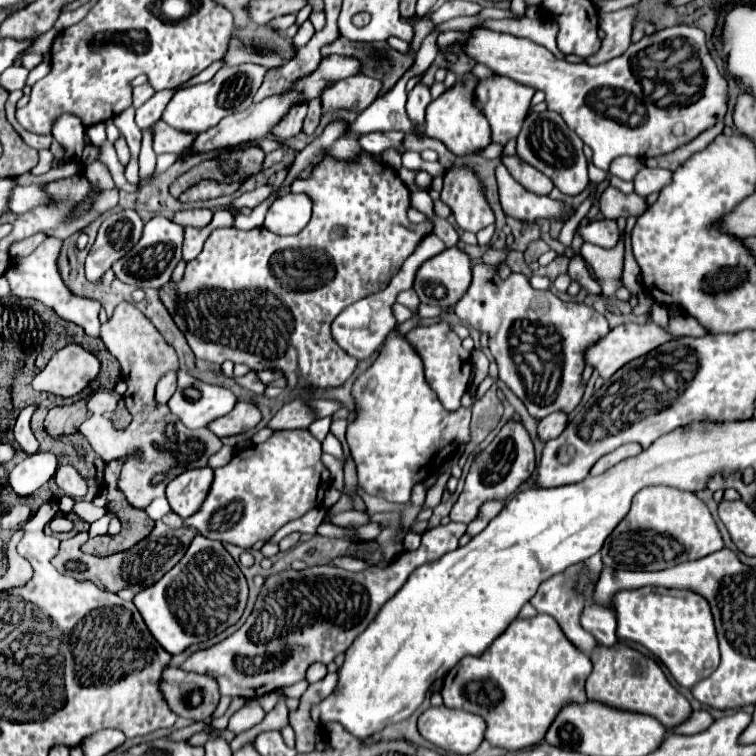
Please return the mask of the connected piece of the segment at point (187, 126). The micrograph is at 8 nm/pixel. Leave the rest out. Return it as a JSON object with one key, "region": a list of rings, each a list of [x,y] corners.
{"region":[[[244,64],[244,66],[232,66],[232,68],[222,66],[214,74],[212,80],[208,80],[204,84],[196,84],[192,88],[178,90],[170,98],[170,102],[162,114],[162,120],[176,130],[200,134],[200,132],[216,126],[224,116],[246,110],[252,104],[252,98],[264,80],[264,74],[266,74],[266,70],[256,64]]]}

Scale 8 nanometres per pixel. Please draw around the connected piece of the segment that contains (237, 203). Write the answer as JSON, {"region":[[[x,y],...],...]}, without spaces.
{"region":[[[264,184],[264,186],[260,186],[260,188],[256,188],[256,190],[252,190],[252,192],[246,192],[246,194],[242,194],[240,198],[236,198],[236,200],[232,202],[232,210],[236,212],[236,210],[240,210],[242,206],[254,208],[254,206],[258,206],[260,202],[264,202],[270,194],[274,194],[274,192],[278,192],[278,190],[280,190],[280,186]]]}

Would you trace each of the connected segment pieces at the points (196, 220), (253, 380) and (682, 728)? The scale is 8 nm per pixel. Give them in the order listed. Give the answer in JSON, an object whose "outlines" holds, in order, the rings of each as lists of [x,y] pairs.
{"outlines":[[[[194,208],[194,210],[182,210],[176,212],[174,222],[180,226],[194,226],[194,228],[204,228],[212,220],[212,212],[208,208]]],[[[248,372],[246,376],[242,376],[242,378],[236,378],[236,382],[238,382],[240,386],[244,386],[246,390],[254,392],[254,394],[264,394],[264,390],[266,390],[266,384],[262,384],[262,382],[258,380],[256,372]]],[[[698,710],[698,712],[690,714],[688,722],[684,722],[680,726],[674,726],[674,730],[668,730],[668,732],[670,734],[696,734],[696,732],[704,732],[712,722],[714,720],[706,710]]]]}

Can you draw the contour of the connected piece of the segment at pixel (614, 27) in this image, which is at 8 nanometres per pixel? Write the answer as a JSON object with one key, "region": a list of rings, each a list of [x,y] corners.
{"region":[[[628,6],[618,12],[610,14],[600,14],[600,28],[606,32],[602,46],[596,54],[588,56],[584,62],[588,64],[602,64],[608,62],[620,54],[626,52],[630,46],[630,36],[632,36],[632,22],[636,20],[636,8]]]}

